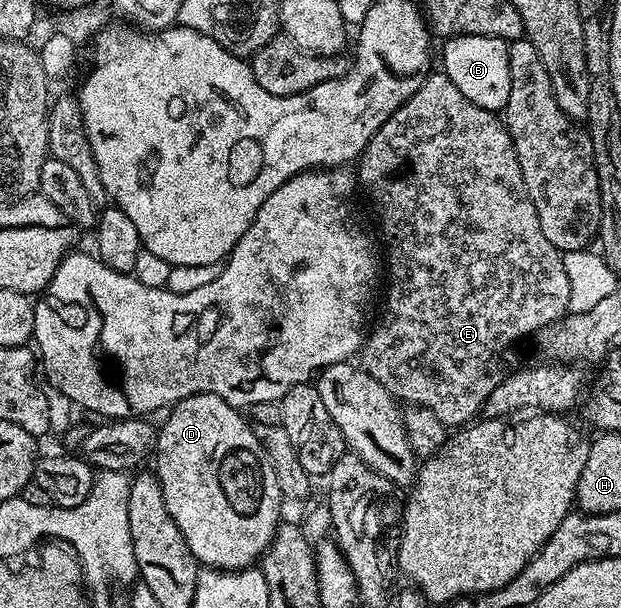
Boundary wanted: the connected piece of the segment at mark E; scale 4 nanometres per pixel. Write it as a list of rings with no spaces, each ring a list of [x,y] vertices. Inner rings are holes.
[[[442,73],[428,74],[419,88],[381,125],[381,129],[357,160],[357,183],[371,198],[383,225],[383,235],[387,241],[387,253],[391,263],[391,284],[387,287],[387,312],[375,327],[375,332],[363,340],[357,359],[364,371],[368,371],[390,395],[407,405],[433,409],[433,413],[448,429],[459,429],[470,424],[482,412],[485,401],[493,389],[503,379],[503,354],[514,343],[523,338],[534,336],[545,325],[562,319],[569,311],[569,277],[565,273],[563,255],[541,233],[541,221],[537,221],[537,209],[529,201],[525,181],[521,177],[519,162],[513,149],[513,141],[507,132],[506,122],[496,112],[473,105],[453,81]]]

